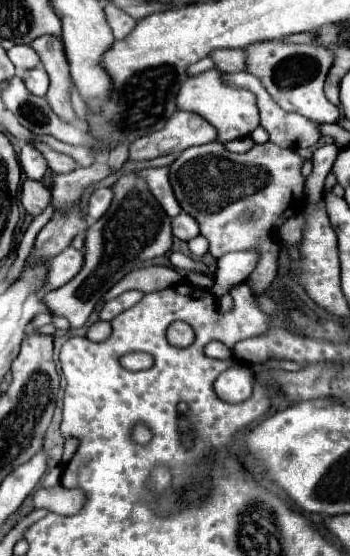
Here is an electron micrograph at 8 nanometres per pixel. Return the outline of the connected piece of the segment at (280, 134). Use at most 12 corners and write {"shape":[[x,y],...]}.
{"shape":[[250,72],[224,74],[256,94],[260,124],[282,148],[320,140],[318,122],[282,110]]}

